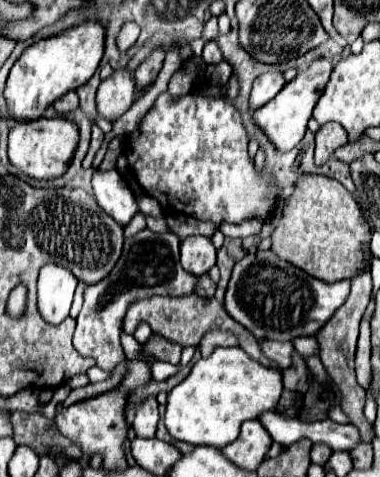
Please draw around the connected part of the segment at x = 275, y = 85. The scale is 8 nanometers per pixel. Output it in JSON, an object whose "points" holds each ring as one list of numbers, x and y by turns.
{"points":[[264,73,254,81,252,87,252,95,250,95,250,107,258,109,262,105,266,105,270,99,274,99,280,89,284,87,286,79,282,73]]}

